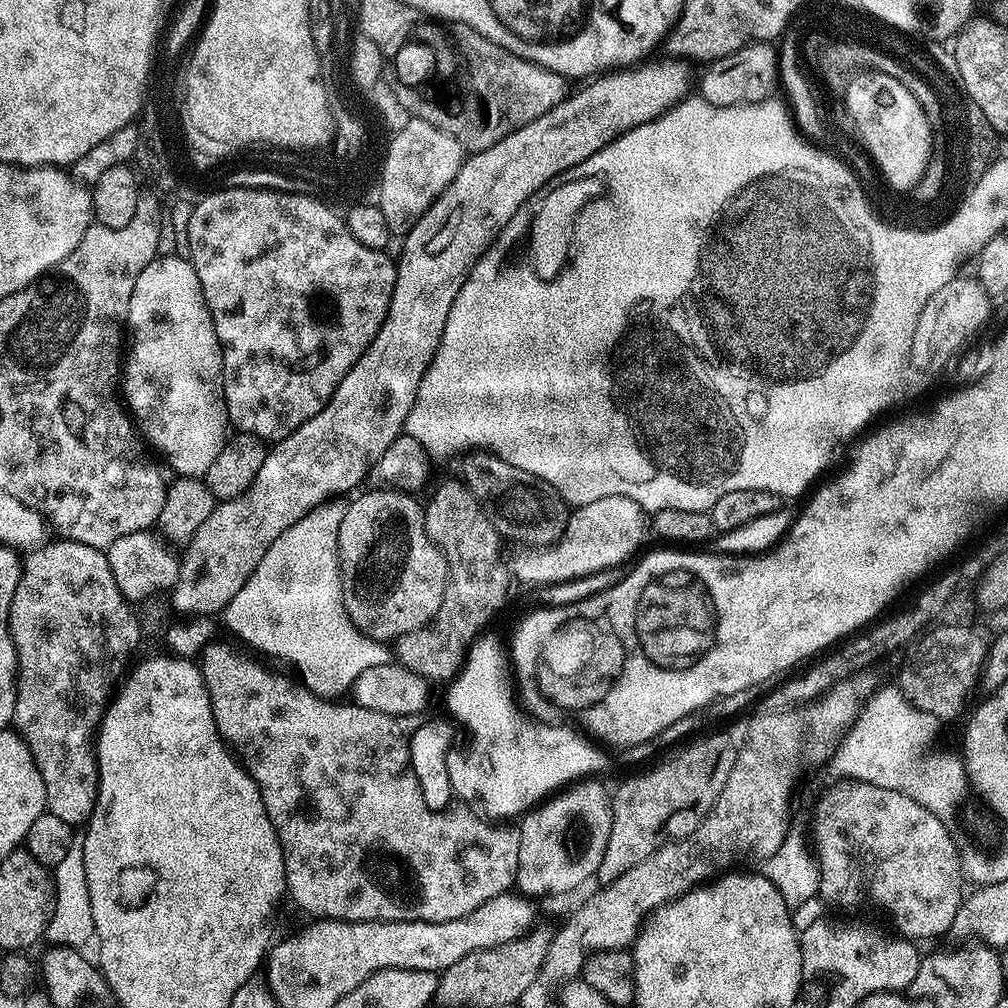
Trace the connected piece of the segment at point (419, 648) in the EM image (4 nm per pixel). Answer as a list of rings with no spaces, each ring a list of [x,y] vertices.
[[[455,479],[442,481],[423,505],[424,528],[448,563],[444,601],[430,623],[399,637],[394,644],[395,659],[428,682],[448,682],[456,676],[472,641],[489,627],[492,615],[508,600],[510,572],[505,561],[500,561],[502,537],[463,479]]]

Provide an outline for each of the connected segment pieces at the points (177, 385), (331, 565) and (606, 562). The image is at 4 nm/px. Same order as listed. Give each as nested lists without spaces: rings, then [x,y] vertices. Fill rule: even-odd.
[[[174,255],[157,257],[147,264],[146,268],[138,276],[134,284],[134,291],[131,295],[130,310],[128,311],[128,330],[130,340],[132,336],[132,350],[125,357],[122,370],[122,396],[147,443],[154,444],[162,453],[168,456],[169,464],[175,469],[177,475],[198,476],[207,475],[211,463],[221,453],[222,446],[228,439],[230,421],[228,419],[228,408],[225,406],[223,388],[223,356],[221,354],[220,339],[217,337],[217,330],[213,324],[212,315],[206,306],[205,296],[202,294],[201,282],[198,280],[197,272],[194,270],[190,260],[185,257]]]
[[[300,520],[294,522],[294,530],[290,530],[294,532],[294,558],[267,560],[263,557],[264,570],[258,570],[260,576],[250,574],[246,586],[242,586],[238,594],[234,594],[234,598],[222,613],[222,619],[228,623],[229,630],[234,635],[241,636],[249,644],[249,649],[257,648],[252,650],[257,653],[265,652],[268,656],[277,656],[278,659],[293,664],[300,671],[299,679],[304,687],[316,696],[325,698],[343,697],[340,695],[353,687],[364,670],[382,666],[390,660],[389,649],[387,652],[384,649],[387,647],[381,641],[373,640],[348,617],[344,595],[340,589],[340,557],[336,554],[339,529],[336,522],[322,526],[304,524]],[[268,566],[270,576],[262,576],[262,572],[266,572]]]
[[[598,498],[598,502],[579,505],[573,512],[576,513],[569,518],[560,540],[554,541],[553,544],[544,544],[541,548],[524,548],[521,552],[513,554],[510,572],[515,579],[517,576],[524,584],[560,584],[563,580],[576,580],[579,576],[588,576],[591,572],[612,568],[615,564],[622,563],[627,556],[637,555],[636,547],[643,542],[644,532],[646,536],[646,516],[630,498]]]

